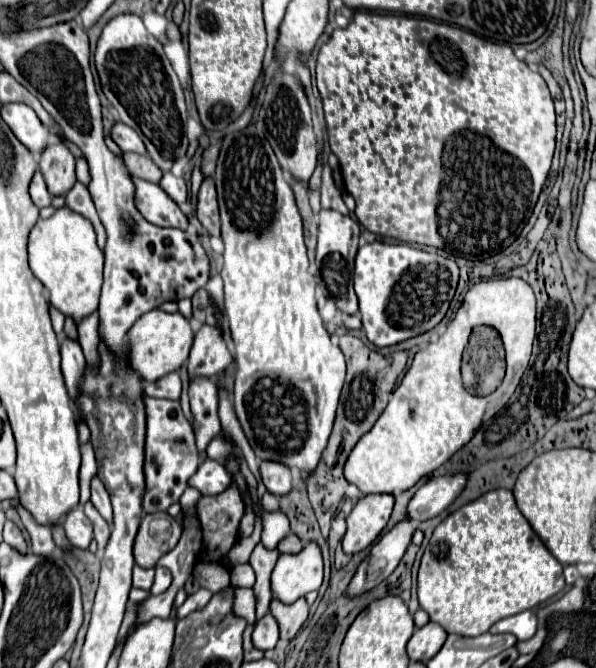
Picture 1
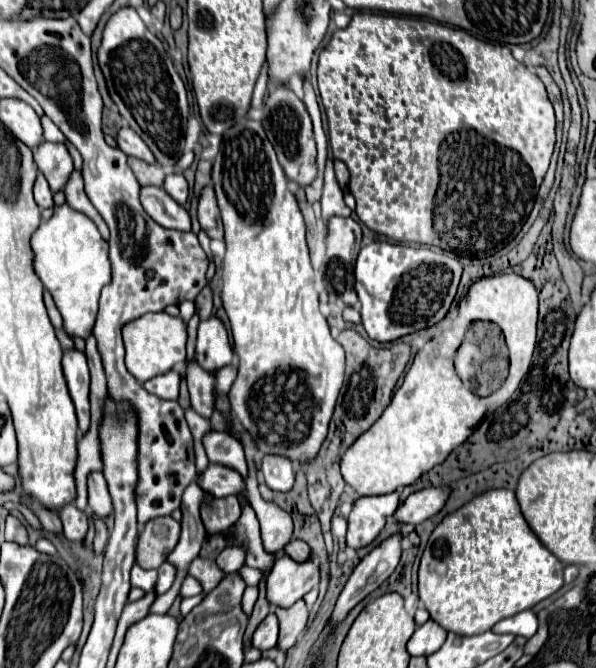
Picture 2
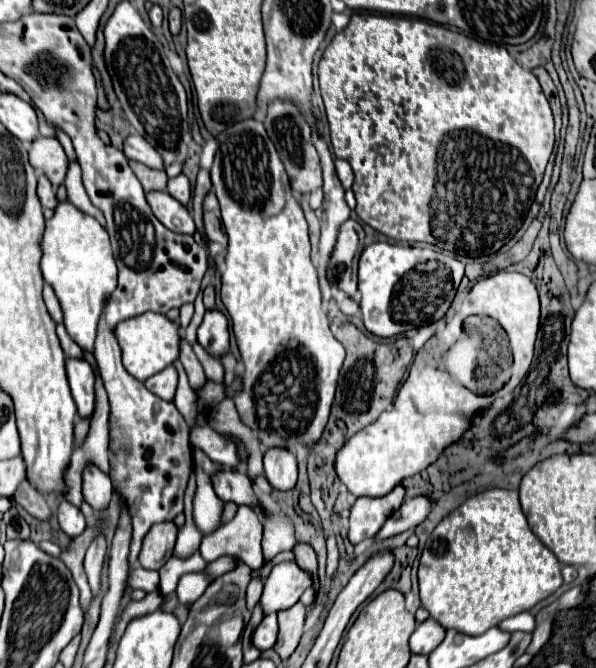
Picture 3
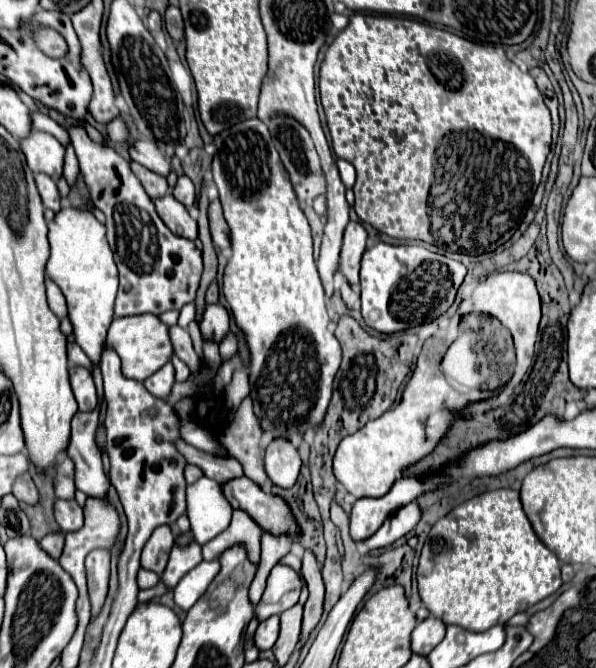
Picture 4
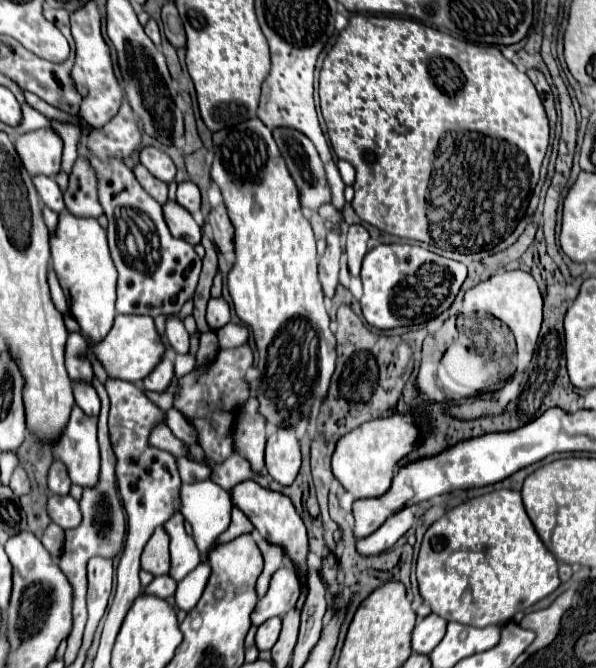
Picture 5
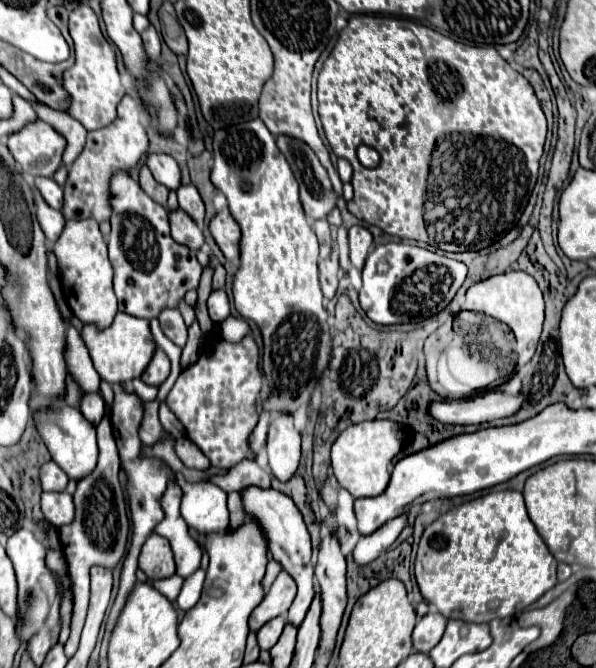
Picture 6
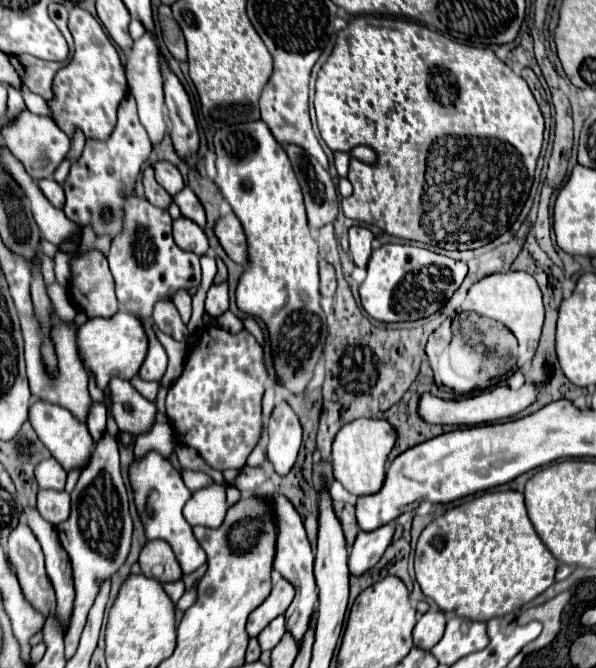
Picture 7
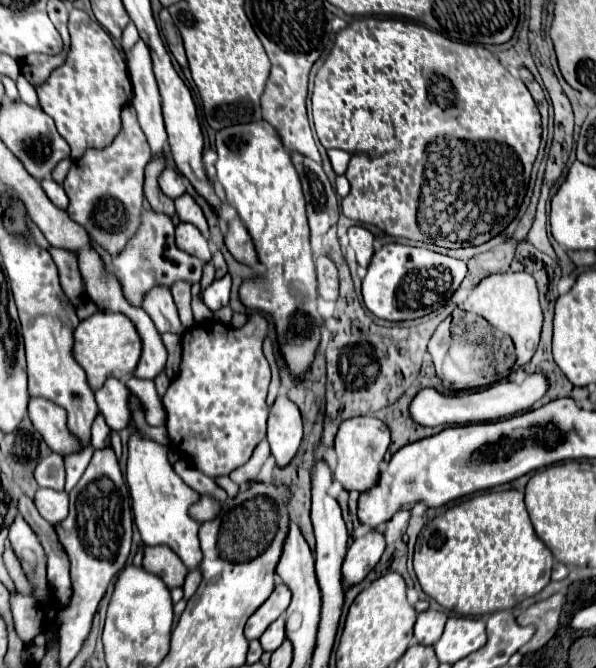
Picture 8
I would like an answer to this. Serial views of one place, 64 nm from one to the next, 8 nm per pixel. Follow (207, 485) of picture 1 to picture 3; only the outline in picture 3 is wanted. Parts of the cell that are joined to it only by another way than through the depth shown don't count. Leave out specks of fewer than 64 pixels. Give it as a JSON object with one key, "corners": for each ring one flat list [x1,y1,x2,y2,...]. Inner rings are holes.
{"corners":[[238,470,218,472,216,476,212,476,212,484,216,484,216,494,220,496,220,500,234,502,236,506,250,506,256,512,262,510,262,502,254,492,252,480,246,474]]}

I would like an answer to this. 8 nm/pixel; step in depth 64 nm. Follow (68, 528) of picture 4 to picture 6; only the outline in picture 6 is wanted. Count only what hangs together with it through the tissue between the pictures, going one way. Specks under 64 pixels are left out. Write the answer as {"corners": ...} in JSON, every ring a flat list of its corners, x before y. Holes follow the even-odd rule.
{"corners":[[42,492,40,506,42,506,44,518,50,524,54,524,56,528,72,522,74,504,72,504,72,496,68,492]]}

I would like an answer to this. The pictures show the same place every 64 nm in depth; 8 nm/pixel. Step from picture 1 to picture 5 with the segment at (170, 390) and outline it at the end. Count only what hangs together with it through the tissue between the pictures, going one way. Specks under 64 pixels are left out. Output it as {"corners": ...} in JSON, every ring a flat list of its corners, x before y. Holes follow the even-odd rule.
{"corners":[[162,356,162,360,158,362,158,366,156,366,148,376,146,376,146,380,144,380,142,384,144,384,146,390,164,392,172,378,174,378,174,364,172,364,170,358]]}

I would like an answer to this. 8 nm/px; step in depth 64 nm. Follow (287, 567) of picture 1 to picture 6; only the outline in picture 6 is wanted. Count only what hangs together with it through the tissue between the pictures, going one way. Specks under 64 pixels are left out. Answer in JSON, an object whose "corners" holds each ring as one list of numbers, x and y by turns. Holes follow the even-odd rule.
{"corners":[[280,572,276,576,272,588,268,590,266,598,250,614,250,622,248,622,250,630,258,632,268,620,284,614,290,608,294,596,296,596,296,584,294,584,294,580,286,572]]}

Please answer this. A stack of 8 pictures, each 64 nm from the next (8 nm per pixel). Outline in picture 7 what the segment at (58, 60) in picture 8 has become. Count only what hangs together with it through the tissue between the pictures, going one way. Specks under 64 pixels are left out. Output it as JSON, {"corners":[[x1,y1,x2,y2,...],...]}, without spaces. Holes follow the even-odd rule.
{"corners":[[12,60,16,72,20,74,22,82,42,98,50,100,52,98,52,78,54,74,68,64,66,62,48,62,48,60]]}

